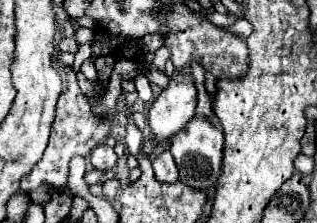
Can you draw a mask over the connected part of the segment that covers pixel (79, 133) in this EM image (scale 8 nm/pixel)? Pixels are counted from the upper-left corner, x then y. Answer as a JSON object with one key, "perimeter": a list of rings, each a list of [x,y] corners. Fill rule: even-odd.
{"perimeter":[[[65,68],[67,74],[67,84],[65,90],[59,96],[57,102],[57,114],[55,114],[55,124],[51,130],[51,138],[47,144],[47,150],[43,154],[43,158],[37,162],[37,166],[33,166],[33,170],[29,174],[25,174],[21,178],[21,190],[25,194],[37,190],[39,186],[49,186],[53,190],[61,190],[67,186],[67,176],[69,176],[69,162],[73,156],[83,156],[87,158],[93,148],[97,148],[99,144],[103,144],[109,134],[111,134],[111,120],[109,118],[101,118],[91,110],[91,104],[87,100],[87,96],[81,92],[79,84],[77,84],[77,76],[71,68]]]}

